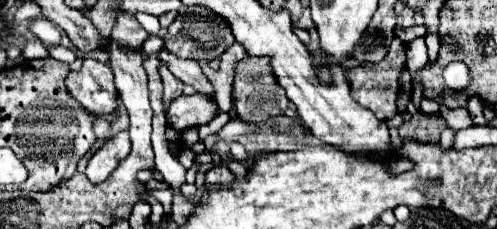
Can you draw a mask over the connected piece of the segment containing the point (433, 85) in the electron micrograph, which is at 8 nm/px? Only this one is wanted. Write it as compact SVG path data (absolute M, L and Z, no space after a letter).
M435 63L435 65L427 65L419 75L417 79L423 83L425 87L425 93L429 97L437 97L439 93L445 91L445 85L443 85L443 79L441 79L441 67Z

